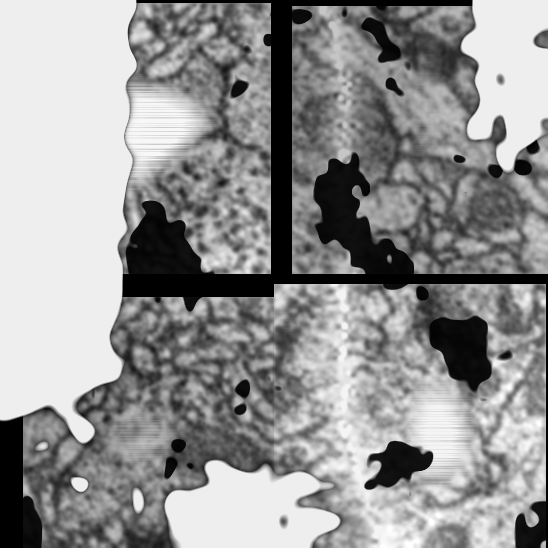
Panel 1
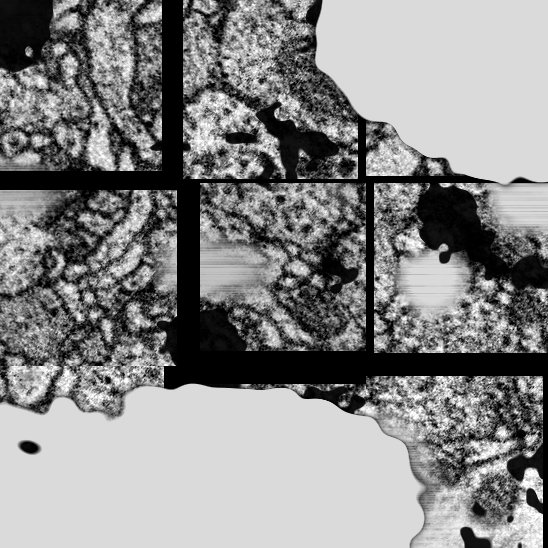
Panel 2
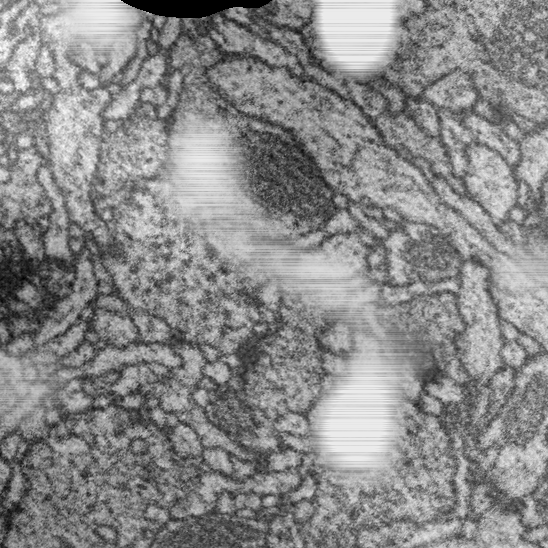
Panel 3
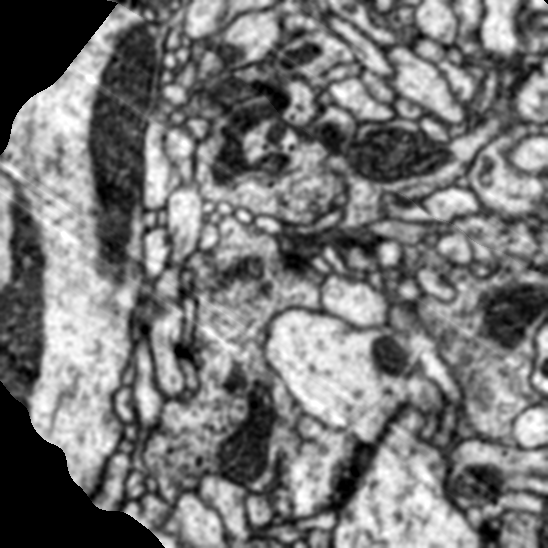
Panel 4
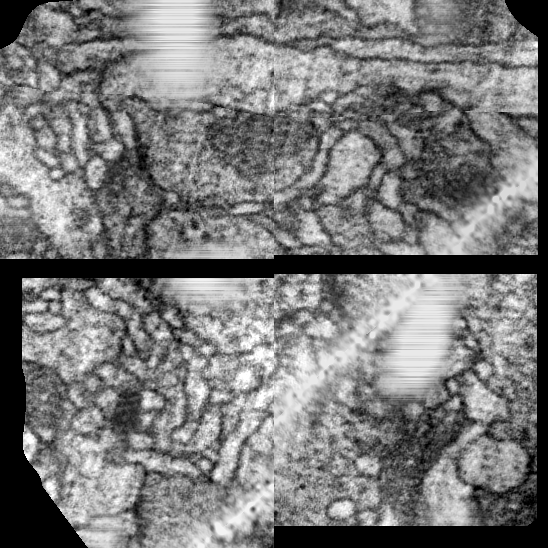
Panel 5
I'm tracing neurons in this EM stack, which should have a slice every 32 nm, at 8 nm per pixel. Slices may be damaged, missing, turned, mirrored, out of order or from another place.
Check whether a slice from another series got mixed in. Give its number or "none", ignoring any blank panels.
4

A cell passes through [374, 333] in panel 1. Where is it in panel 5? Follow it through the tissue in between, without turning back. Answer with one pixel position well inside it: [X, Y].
[399, 249]

